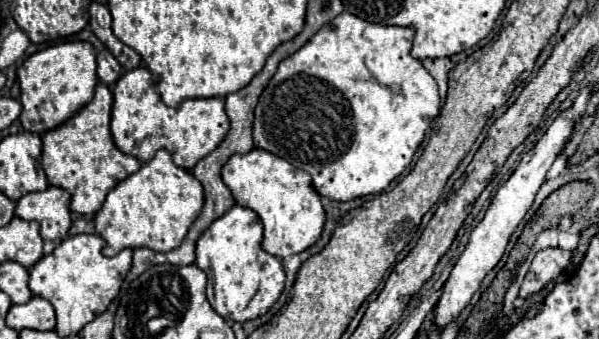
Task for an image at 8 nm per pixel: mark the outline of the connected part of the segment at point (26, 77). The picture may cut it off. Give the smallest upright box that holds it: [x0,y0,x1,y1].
[17,42,97,134]

